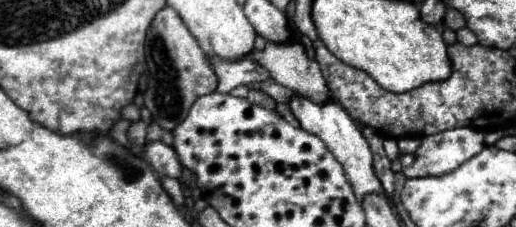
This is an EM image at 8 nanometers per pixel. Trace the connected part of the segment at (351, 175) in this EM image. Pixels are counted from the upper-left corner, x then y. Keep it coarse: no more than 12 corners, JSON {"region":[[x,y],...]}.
{"region":[[290,97],[300,127],[342,163],[358,201],[382,193],[370,145],[340,103]]}

